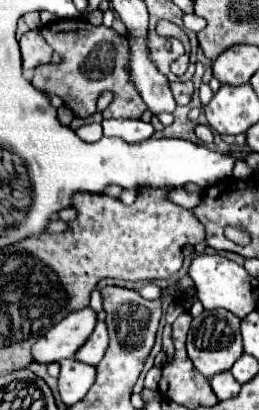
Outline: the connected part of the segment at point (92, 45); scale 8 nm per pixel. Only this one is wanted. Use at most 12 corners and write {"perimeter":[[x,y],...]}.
{"perimeter":[[86,19],[40,33],[62,59],[32,85],[60,95],[76,117],[142,117],[126,77],[126,37]]}

